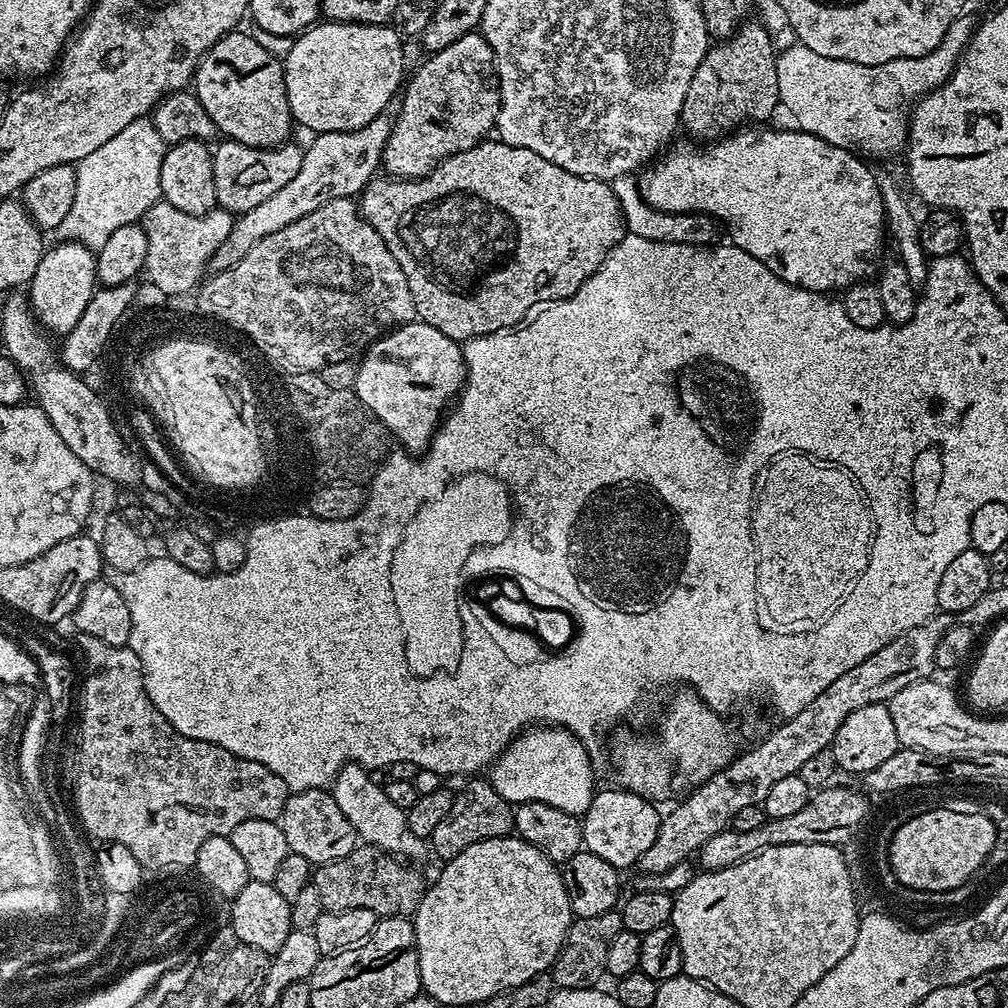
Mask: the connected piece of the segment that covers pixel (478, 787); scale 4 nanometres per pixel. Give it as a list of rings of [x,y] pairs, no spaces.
[[[472,778],[467,781],[468,784],[459,793],[453,795],[450,814],[442,818],[442,822],[434,830],[430,837],[430,845],[441,856],[441,861],[447,862],[453,860],[466,846],[474,846],[474,842],[482,842],[490,838],[502,838],[503,836],[513,835],[516,826],[516,814],[513,805],[509,804],[498,790],[487,779]]]

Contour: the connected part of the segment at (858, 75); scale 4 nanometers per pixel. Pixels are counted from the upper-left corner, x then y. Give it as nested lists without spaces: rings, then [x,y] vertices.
[[[961,14],[957,20],[950,22],[942,42],[930,54],[918,58],[898,58],[885,64],[859,64],[849,60],[826,58],[822,54],[814,54],[814,50],[802,43],[792,42],[792,45],[784,53],[781,51],[776,58],[780,104],[783,111],[788,111],[800,123],[801,133],[822,138],[825,144],[853,148],[861,153],[869,152],[872,156],[884,156],[887,152],[898,151],[899,148],[901,151],[908,143],[908,125],[914,105],[952,77],[952,69],[955,68],[958,57],[964,53],[973,31],[974,24],[967,20],[967,15]]]

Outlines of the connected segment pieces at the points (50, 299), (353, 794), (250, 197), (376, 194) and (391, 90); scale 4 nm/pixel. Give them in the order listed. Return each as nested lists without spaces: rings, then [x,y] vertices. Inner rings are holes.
[[[60,242],[57,245],[57,248],[49,247],[42,262],[38,262],[38,270],[34,270],[34,278],[27,285],[26,295],[32,315],[39,320],[41,328],[49,333],[66,334],[78,326],[82,310],[86,310],[86,302],[90,302],[92,293],[98,287],[96,258],[93,249],[85,244]]]
[[[351,762],[345,763],[344,767],[336,771],[336,779],[332,781],[330,791],[334,802],[338,802],[338,810],[342,810],[357,837],[365,845],[381,848],[383,852],[399,854],[404,858],[412,858],[408,856],[414,855],[422,848],[422,844],[414,834],[410,834],[405,809],[394,806],[394,802],[386,798],[383,787],[379,783],[376,785],[368,776],[371,776],[369,769]]]
[[[227,138],[219,142],[221,144],[215,145],[212,154],[216,203],[230,213],[254,210],[254,206],[266,202],[270,194],[282,190],[282,186],[286,186],[295,178],[298,170],[302,170],[304,148],[293,142],[285,142],[276,148],[255,148]]]
[[[499,138],[485,139],[470,150],[446,158],[433,172],[427,172],[425,176],[420,176],[416,180],[380,179],[369,180],[368,185],[360,193],[358,197],[360,215],[370,222],[370,226],[378,230],[390,254],[398,258],[398,266],[402,266],[402,274],[406,274],[406,282],[410,282],[410,294],[414,294],[417,317],[423,323],[434,326],[434,330],[442,330],[446,338],[457,342],[467,342],[475,336],[511,329],[519,325],[537,306],[547,306],[572,296],[578,290],[578,286],[586,282],[586,278],[590,278],[600,269],[610,250],[626,232],[624,216],[620,211],[618,198],[612,193],[611,183],[588,180],[584,176],[570,174],[554,166],[554,162],[546,162],[546,158],[534,154],[534,150],[522,150],[518,146],[510,146]]]
[[[317,22],[307,30],[299,33],[291,41],[292,49],[288,52],[288,57],[283,57],[284,77],[286,78],[286,90],[288,91],[288,101],[292,110],[292,119],[297,125],[300,124],[304,128],[309,128],[309,133],[319,134],[322,132],[353,132],[354,130],[362,130],[362,126],[366,126],[370,122],[374,122],[374,118],[385,115],[388,103],[392,100],[392,95],[401,91],[402,85],[406,80],[406,72],[404,76],[404,44],[400,41],[398,33],[392,29],[392,26],[383,24],[338,24],[335,22]]]

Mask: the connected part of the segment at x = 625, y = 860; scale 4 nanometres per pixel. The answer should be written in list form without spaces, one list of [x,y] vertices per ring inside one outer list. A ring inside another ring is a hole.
[[[619,786],[597,791],[590,802],[590,810],[582,817],[584,826],[584,848],[598,854],[598,858],[606,858],[618,870],[625,870],[637,863],[646,850],[650,850],[650,842],[658,838],[662,812],[659,812],[653,801],[628,792]]]

